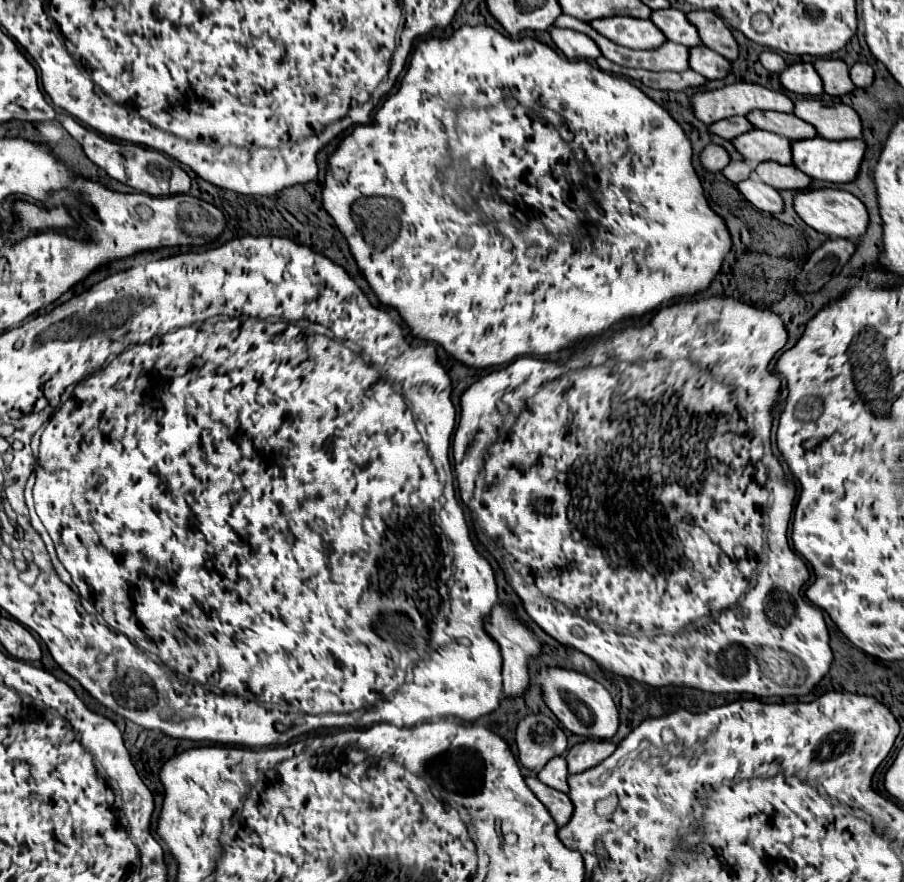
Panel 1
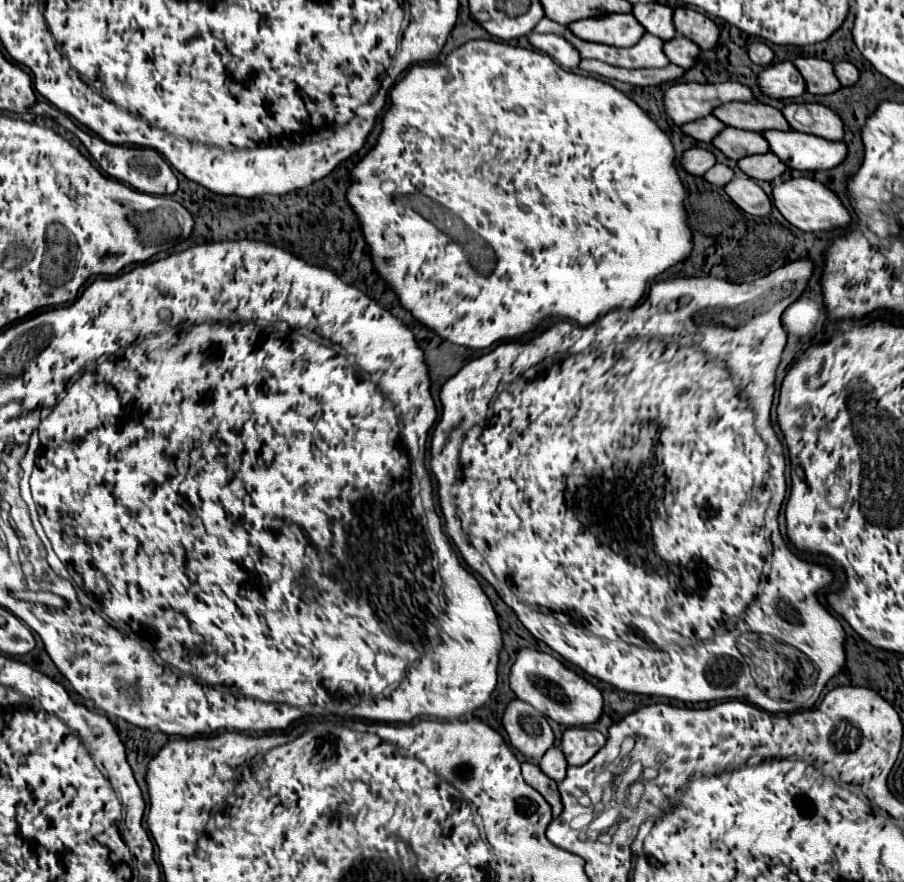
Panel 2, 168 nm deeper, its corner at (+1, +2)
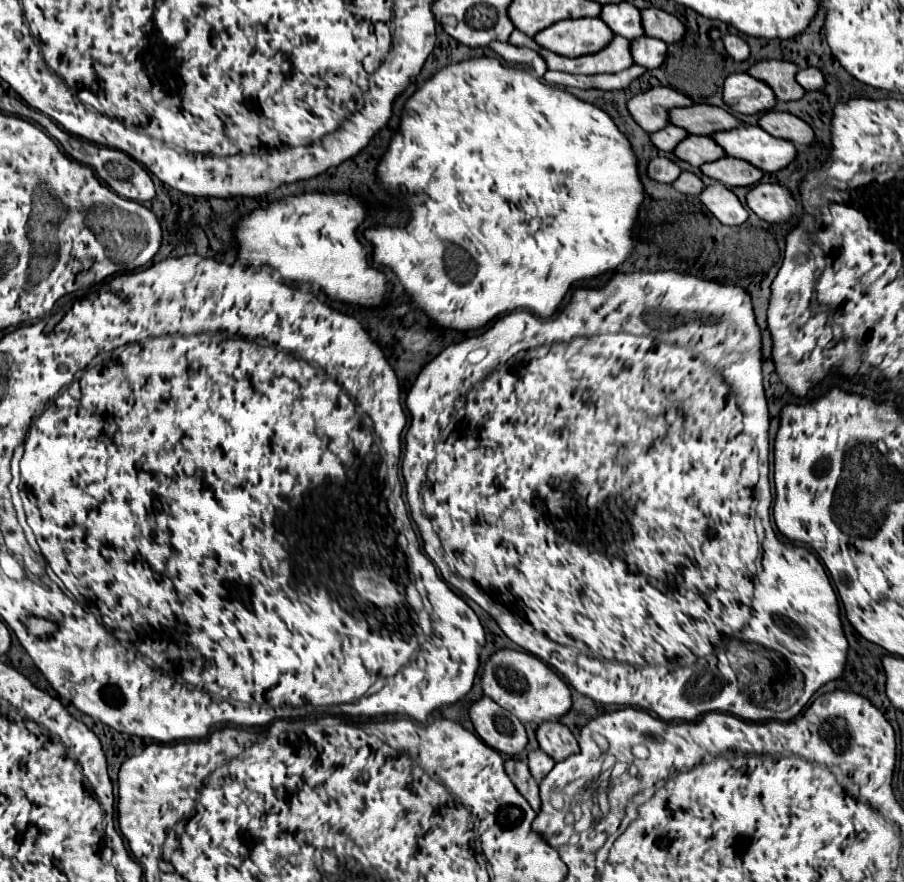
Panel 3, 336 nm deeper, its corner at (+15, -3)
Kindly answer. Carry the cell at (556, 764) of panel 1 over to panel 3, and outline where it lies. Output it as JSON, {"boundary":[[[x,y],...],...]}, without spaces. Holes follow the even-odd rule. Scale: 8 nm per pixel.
{"boundary":[[[534,750],[528,754],[528,766],[530,766],[530,772],[536,782],[542,782],[548,776],[548,772],[554,768],[554,764],[556,762],[542,750]]]}

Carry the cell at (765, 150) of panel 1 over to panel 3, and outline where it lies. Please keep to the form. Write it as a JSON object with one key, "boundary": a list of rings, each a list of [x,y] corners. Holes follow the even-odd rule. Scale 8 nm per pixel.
{"boundary":[[[688,136],[676,146],[674,154],[692,166],[716,162],[726,156],[724,148],[720,148],[712,136]]]}

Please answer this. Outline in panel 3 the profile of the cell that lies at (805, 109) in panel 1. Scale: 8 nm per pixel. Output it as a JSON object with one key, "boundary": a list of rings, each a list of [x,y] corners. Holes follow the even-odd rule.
{"boundary":[[[770,110],[770,112],[762,114],[758,126],[764,128],[774,138],[792,140],[794,144],[800,144],[800,146],[808,146],[814,142],[814,130],[810,128],[810,124],[806,124],[802,118],[798,118],[790,112]]]}

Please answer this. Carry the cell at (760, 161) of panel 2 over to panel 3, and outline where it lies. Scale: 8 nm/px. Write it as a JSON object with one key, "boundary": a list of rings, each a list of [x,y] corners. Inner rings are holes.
{"boundary":[[[730,156],[704,164],[702,172],[726,186],[756,186],[764,176],[764,172],[750,162]]]}

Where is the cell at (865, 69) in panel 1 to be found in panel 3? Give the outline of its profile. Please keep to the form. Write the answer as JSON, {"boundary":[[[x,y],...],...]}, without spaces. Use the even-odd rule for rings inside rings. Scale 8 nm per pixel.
{"boundary":[[[806,68],[806,70],[800,70],[796,74],[796,80],[798,84],[802,84],[806,90],[822,90],[826,80],[824,80],[824,74],[822,70],[818,68]]]}

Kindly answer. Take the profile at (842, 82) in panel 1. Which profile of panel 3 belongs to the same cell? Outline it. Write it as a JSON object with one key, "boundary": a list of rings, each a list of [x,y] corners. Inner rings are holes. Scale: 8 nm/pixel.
{"boundary":[[[764,60],[748,70],[754,78],[766,82],[776,92],[778,100],[800,100],[806,90],[796,82],[798,66],[784,60]]]}

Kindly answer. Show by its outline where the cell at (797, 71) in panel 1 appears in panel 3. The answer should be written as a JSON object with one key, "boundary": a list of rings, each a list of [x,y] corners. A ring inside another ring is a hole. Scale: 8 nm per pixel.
{"boundary":[[[730,74],[724,82],[724,102],[732,112],[758,114],[772,110],[776,96],[772,94],[772,86],[750,74]]]}

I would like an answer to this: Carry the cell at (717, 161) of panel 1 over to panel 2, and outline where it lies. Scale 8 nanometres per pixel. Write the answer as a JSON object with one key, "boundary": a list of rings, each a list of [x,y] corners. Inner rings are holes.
{"boundary":[[[688,149],[682,153],[682,167],[684,171],[688,171],[690,175],[704,175],[714,163],[714,155],[706,149]]]}

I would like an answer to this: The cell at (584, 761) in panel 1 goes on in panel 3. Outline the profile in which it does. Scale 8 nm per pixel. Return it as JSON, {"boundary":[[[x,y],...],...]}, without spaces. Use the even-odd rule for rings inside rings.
{"boundary":[[[542,722],[536,730],[536,738],[540,748],[556,762],[580,752],[576,736],[560,722]]]}

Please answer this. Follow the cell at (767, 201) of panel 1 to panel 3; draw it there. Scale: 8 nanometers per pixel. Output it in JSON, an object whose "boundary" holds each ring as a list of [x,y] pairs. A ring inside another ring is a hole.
{"boundary":[[[720,182],[706,186],[700,200],[726,226],[740,226],[750,216],[748,210],[738,200],[738,196],[728,186],[724,186]]]}

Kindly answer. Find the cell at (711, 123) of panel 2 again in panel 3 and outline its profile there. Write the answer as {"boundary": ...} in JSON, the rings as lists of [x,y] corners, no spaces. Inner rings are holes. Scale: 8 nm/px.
{"boundary":[[[666,126],[666,128],[650,134],[654,146],[664,152],[672,152],[674,146],[678,146],[682,142],[682,138],[686,138],[686,136],[688,136],[688,132],[680,130],[678,126]]]}

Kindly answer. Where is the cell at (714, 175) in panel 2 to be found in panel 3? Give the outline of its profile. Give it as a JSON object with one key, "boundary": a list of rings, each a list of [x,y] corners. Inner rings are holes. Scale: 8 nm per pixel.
{"boundary":[[[682,172],[680,178],[672,184],[678,192],[690,194],[690,196],[700,196],[704,190],[704,182],[694,174],[694,172]]]}

